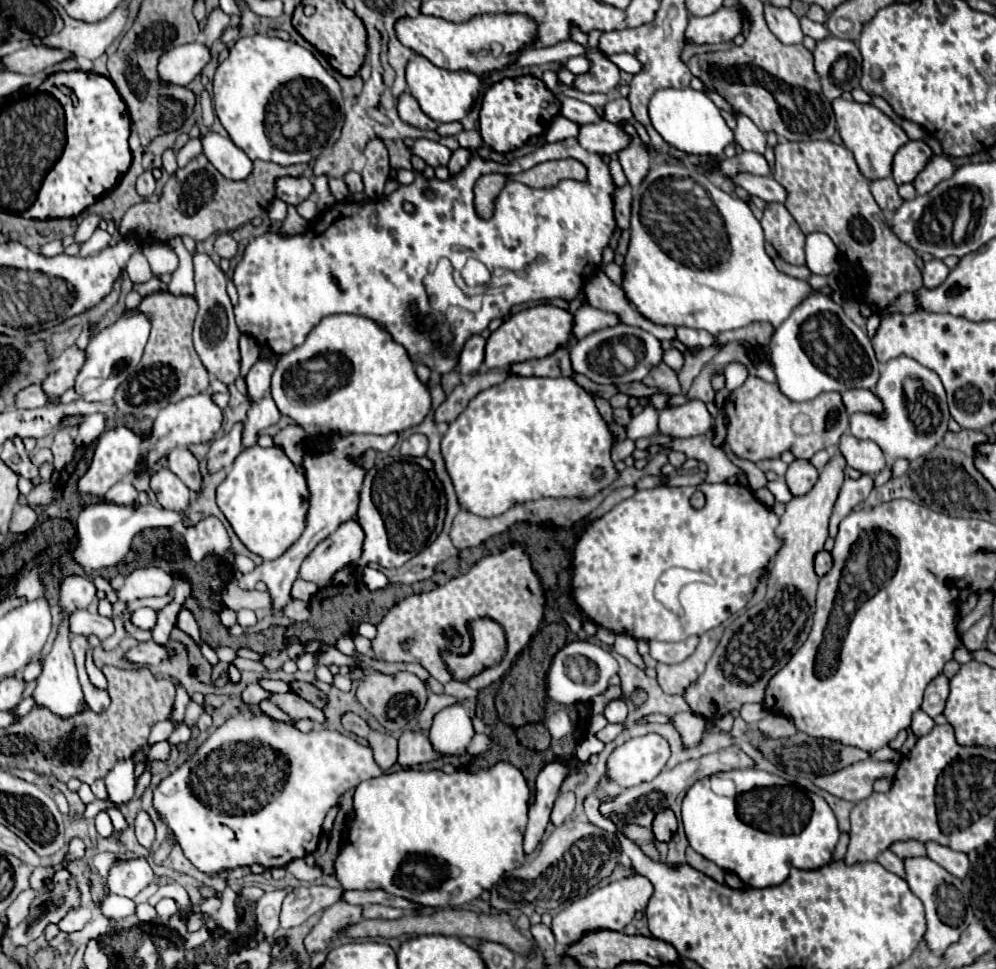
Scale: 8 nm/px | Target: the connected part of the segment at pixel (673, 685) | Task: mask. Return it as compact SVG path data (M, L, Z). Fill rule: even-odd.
M718 626L714 630L708 630L700 636L700 644L694 650L688 660L680 664L656 664L658 670L658 684L666 694L684 694L686 688L698 680L698 676L704 672L706 662L710 660L712 652L716 650L720 638L722 638L724 626Z

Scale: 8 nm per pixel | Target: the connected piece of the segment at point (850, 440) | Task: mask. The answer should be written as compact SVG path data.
M844 434L840 438L840 452L844 454L848 466L864 474L878 474L886 466L884 452L872 440L860 440L852 434Z

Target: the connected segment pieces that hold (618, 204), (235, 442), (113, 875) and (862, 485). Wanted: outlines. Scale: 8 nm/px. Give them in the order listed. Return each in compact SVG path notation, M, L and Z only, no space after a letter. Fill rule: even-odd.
M622 186L616 188L616 192L612 192L612 200L614 200L614 216L616 216L616 224L622 230L630 228L630 202L632 202L632 190L630 186Z
M236 424L230 432L212 442L206 456L208 472L214 474L218 470L230 468L240 452L242 452L242 424Z
M144 856L130 860L116 860L108 872L106 888L110 894L134 898L154 880L154 870Z
M862 476L860 480L852 480L852 478L844 480L844 484L840 488L840 496L838 496L834 512L832 512L832 518L830 518L830 536L832 538L838 532L838 522L846 514L850 514L850 510L854 506L858 506L862 500L866 500L870 490L872 490L872 478L870 476Z

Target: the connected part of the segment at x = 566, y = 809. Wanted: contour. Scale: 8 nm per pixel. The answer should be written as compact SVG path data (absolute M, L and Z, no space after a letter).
M560 792L552 810L552 824L560 826L574 810L574 792Z

